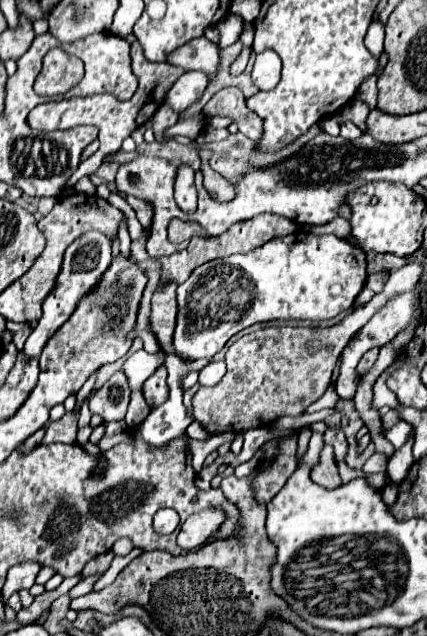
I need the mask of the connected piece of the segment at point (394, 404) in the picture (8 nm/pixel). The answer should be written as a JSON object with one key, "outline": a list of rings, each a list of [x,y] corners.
{"outline":[[[391,364],[386,370],[377,378],[377,382],[375,382],[375,386],[373,386],[373,408],[375,410],[379,410],[379,408],[383,408],[383,406],[389,406],[389,408],[393,408],[393,410],[397,410],[399,406],[401,406],[401,402],[397,400],[397,396],[387,388],[387,384],[385,382],[386,377],[394,370],[395,366]]]}

